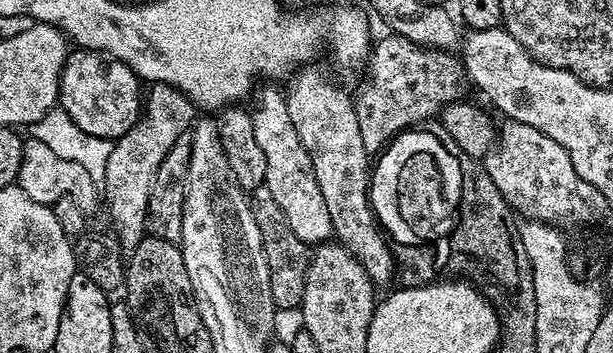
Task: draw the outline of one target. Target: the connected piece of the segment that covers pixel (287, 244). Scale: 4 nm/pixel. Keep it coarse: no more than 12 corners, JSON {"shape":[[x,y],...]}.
{"shape":[[271,188],[251,205],[278,311],[303,300],[310,243],[299,240]]}

